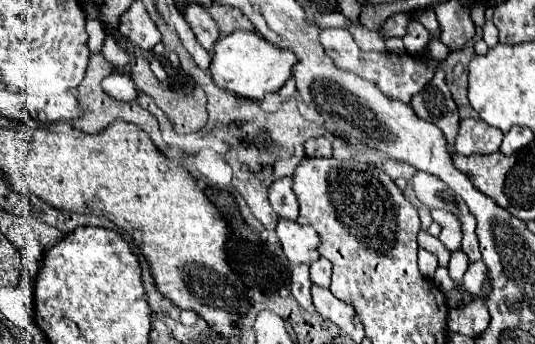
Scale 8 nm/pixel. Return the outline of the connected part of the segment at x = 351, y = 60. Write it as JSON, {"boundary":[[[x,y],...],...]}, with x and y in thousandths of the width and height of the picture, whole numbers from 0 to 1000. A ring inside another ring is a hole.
{"boundary":[[[604,84],[596,119],[600,119],[607,154],[630,183],[634,201],[656,206],[656,212],[701,241],[701,253],[716,276],[723,276],[727,288],[738,288],[738,294],[753,294],[753,299],[764,299],[764,288],[794,253],[794,241],[809,224],[809,206],[821,183],[817,172],[809,172],[802,183],[783,183],[768,160],[742,160],[742,154],[731,154],[731,148],[720,148],[720,154],[675,148],[667,137],[660,102],[649,84]]]}

